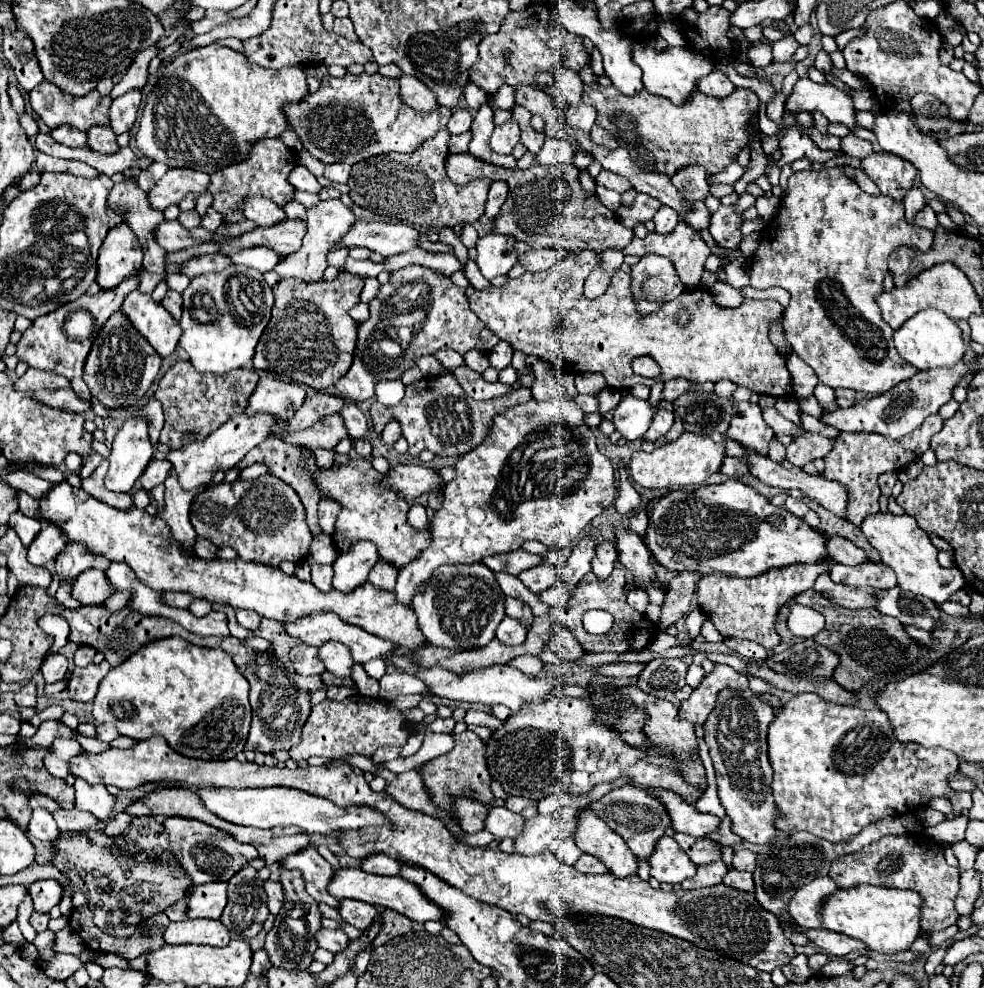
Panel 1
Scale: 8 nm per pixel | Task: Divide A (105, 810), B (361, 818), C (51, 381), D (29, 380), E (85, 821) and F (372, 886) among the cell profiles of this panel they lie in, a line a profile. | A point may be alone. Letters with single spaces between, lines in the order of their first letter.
A
B
C D
E
F

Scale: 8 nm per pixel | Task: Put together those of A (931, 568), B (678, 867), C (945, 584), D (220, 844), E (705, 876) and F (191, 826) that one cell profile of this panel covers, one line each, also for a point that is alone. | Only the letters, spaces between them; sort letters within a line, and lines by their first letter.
A C
B
D F
E

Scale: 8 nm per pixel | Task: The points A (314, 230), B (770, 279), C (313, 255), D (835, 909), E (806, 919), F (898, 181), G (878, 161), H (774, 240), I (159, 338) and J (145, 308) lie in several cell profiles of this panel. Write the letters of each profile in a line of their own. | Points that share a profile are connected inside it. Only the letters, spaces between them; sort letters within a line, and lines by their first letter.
A C
B H
D
E
F G
I J

